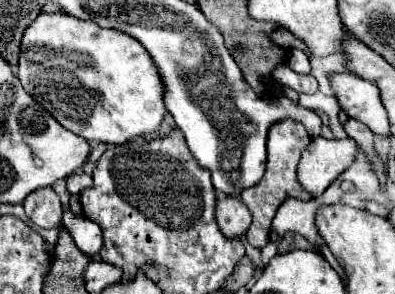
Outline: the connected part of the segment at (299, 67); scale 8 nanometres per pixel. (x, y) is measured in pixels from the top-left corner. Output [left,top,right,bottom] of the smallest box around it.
[287,50,311,74]

